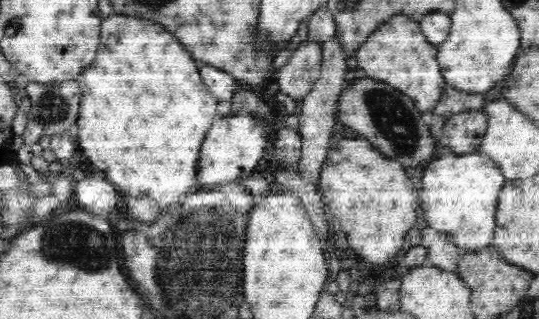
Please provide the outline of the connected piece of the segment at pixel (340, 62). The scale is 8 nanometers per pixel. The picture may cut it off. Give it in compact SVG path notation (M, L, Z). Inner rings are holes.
M336 35L329 41L323 43L323 58L321 59L321 73L316 83L312 86L310 93L305 95L302 100L301 114L299 115L299 135L302 140L301 147L301 158L297 161L296 170L298 174L298 180L314 185L317 191L319 187L320 171L322 165L324 165L327 159L328 150L332 147L330 145L330 139L332 138L332 131L334 131L334 124L338 121L337 119L337 105L338 98L341 96L341 91L347 85L344 76L347 73L346 57L344 50L341 49L340 39Z

